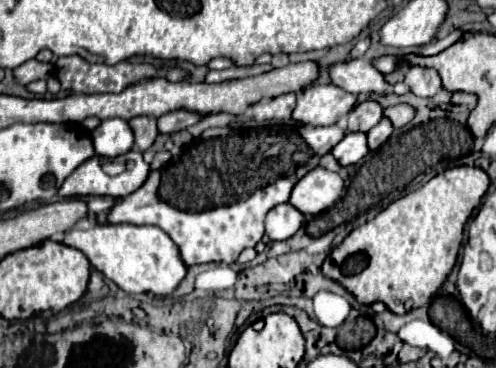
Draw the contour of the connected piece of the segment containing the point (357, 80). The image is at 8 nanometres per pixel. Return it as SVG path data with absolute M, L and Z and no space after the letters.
M350 59L342 61L330 67L330 79L340 89L360 95L360 93L376 93L376 95L388 95L392 91L392 85L386 81L386 75L380 73L370 61L366 59Z

